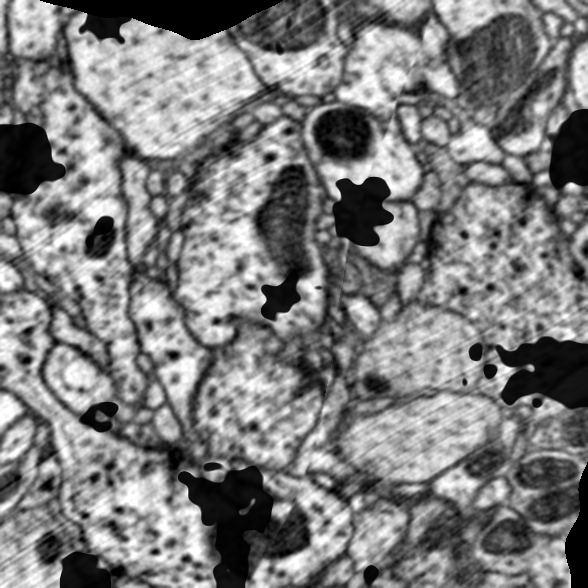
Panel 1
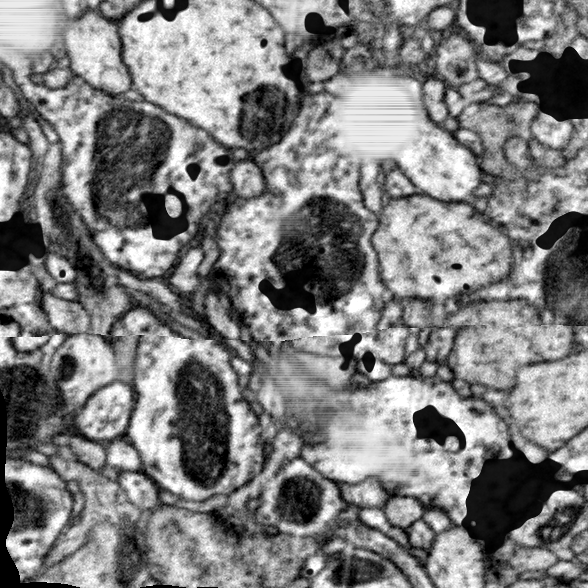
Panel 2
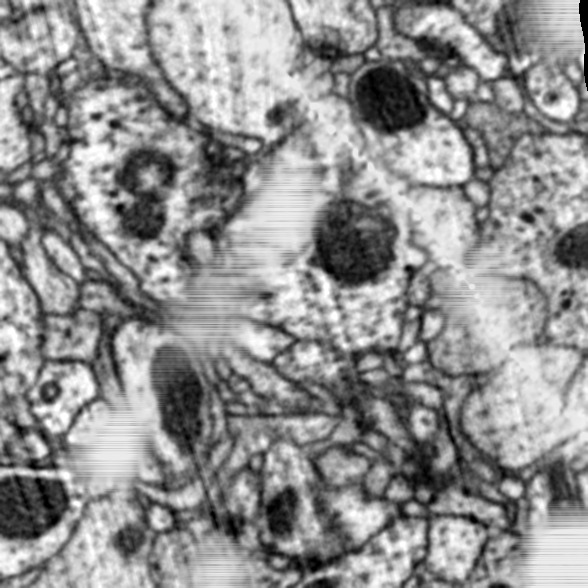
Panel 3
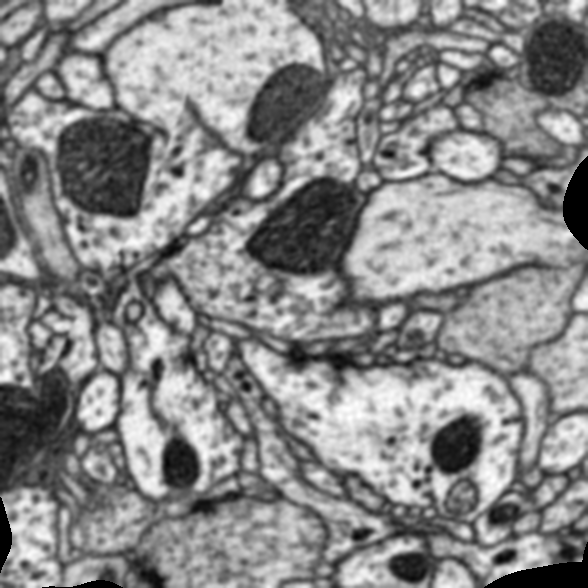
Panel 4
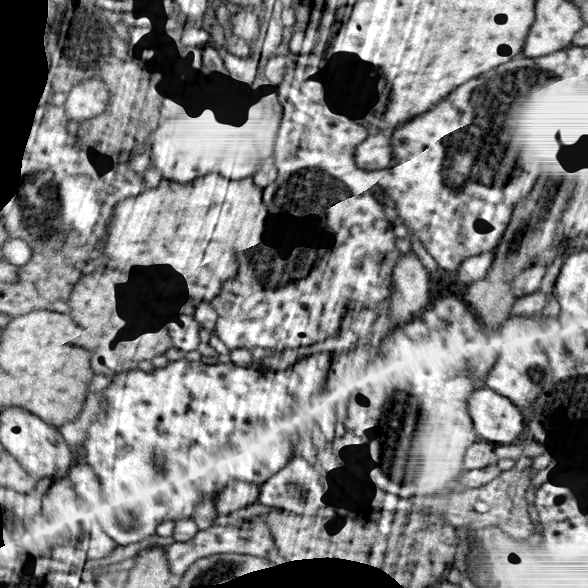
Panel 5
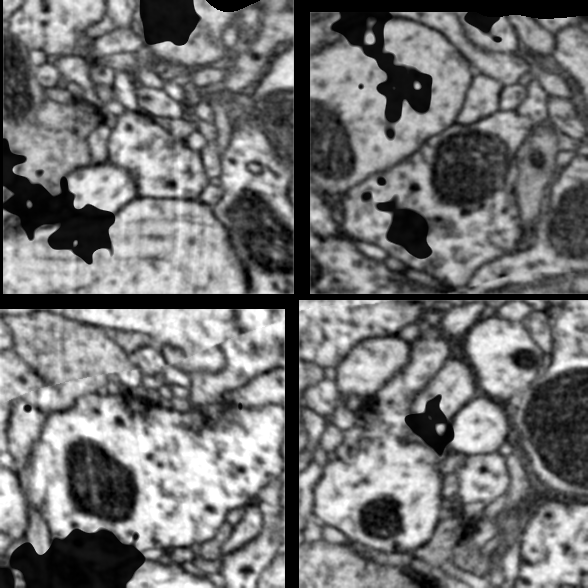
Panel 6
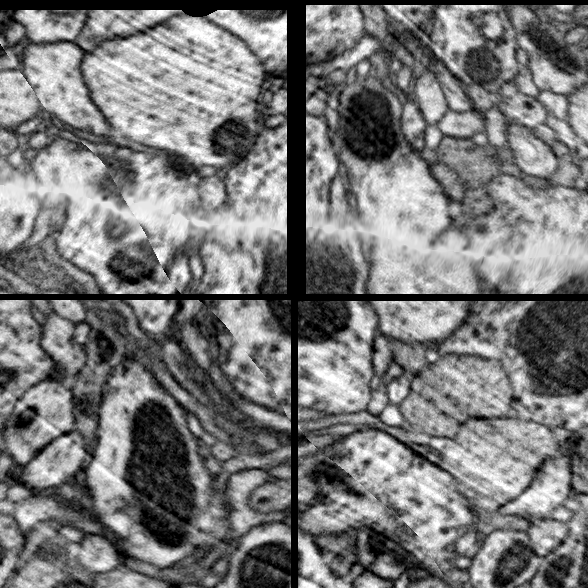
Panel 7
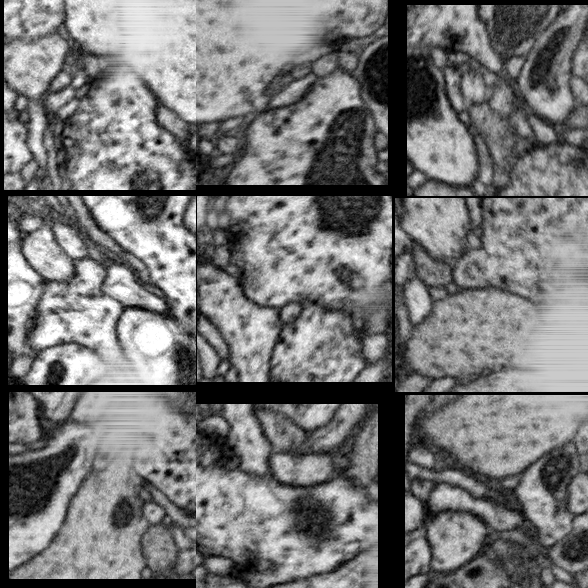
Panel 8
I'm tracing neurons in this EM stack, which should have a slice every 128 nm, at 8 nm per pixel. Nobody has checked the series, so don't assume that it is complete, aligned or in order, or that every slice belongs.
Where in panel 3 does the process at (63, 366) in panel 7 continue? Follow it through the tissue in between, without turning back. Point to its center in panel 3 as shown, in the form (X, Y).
(58, 293)

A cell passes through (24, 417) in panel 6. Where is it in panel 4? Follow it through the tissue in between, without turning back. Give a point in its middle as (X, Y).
(528, 388)

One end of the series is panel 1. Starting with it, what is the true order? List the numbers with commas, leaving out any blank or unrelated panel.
1, 8, 3, 7, 2, 5, 4, 6

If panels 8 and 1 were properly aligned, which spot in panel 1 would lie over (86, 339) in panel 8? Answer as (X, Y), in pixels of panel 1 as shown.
(16, 380)

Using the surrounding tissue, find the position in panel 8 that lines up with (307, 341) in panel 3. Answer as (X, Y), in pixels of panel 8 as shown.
(303, 324)

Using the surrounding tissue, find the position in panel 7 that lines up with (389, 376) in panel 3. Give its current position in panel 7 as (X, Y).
(356, 431)

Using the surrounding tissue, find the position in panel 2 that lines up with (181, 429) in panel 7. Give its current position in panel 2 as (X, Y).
(219, 365)

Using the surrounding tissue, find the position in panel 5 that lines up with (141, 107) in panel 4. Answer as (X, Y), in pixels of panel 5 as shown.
(490, 60)

